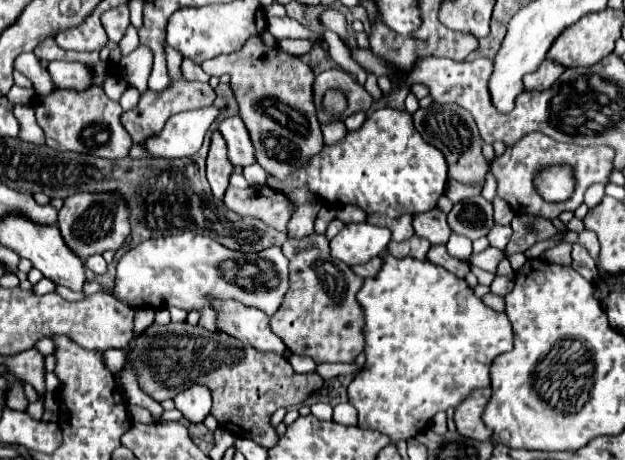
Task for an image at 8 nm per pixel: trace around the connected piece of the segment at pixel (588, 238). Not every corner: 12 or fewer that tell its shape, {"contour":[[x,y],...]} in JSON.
{"contour":[[591,230],[569,232],[565,240],[583,244],[599,262],[599,240]]}

